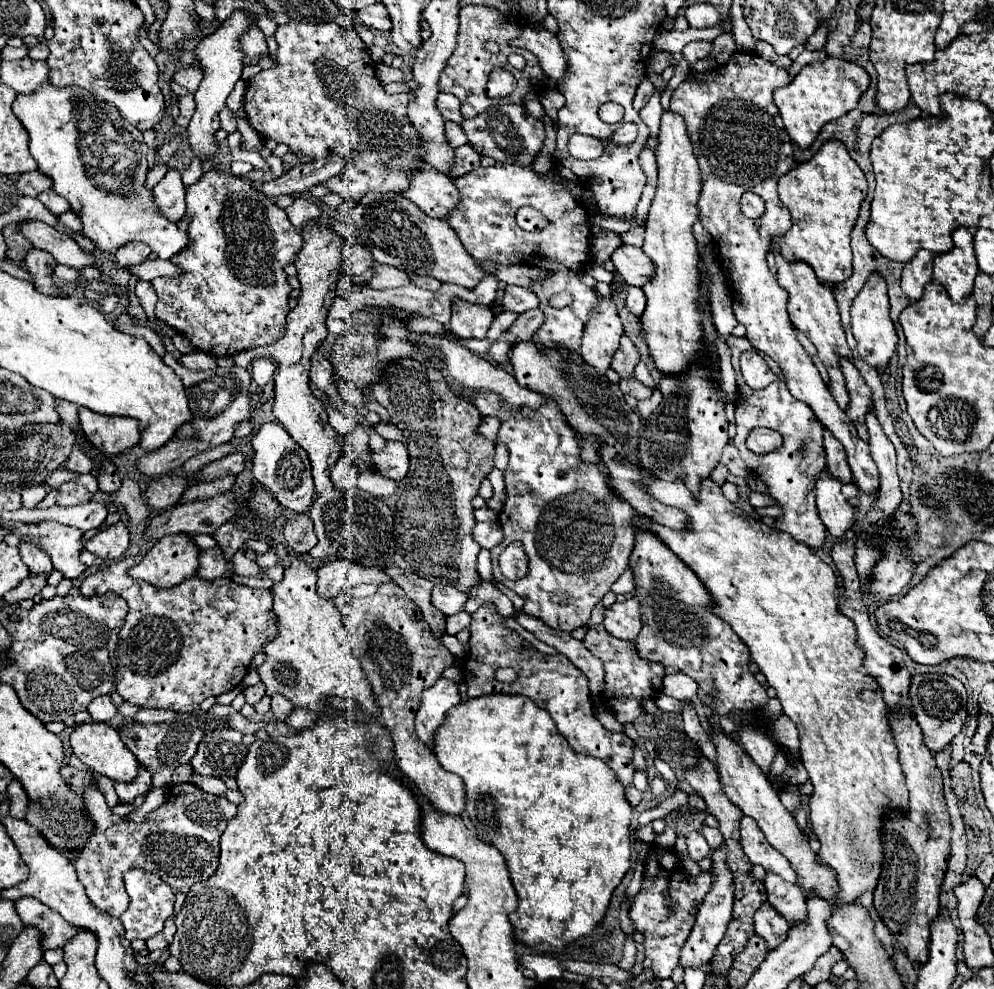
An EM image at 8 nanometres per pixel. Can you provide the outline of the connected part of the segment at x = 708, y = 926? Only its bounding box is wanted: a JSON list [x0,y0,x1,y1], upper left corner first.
[680,848,734,968]

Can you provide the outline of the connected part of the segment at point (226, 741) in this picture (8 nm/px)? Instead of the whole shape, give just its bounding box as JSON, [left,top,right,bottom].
[190,730,248,776]

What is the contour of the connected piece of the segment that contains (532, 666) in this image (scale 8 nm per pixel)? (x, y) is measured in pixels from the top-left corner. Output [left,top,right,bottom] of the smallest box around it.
[464,602,634,786]

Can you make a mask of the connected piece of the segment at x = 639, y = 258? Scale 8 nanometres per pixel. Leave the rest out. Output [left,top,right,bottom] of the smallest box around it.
[610,244,654,286]

